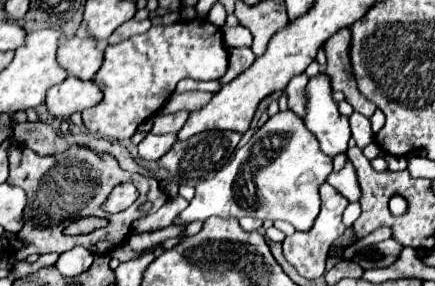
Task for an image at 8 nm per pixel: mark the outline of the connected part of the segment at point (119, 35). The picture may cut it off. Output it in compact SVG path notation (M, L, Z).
M130 19L130 21L122 23L122 25L110 35L108 45L116 45L116 43L126 41L128 37L134 37L134 35L146 33L150 27L152 27L152 21L150 21L150 19L146 19L146 21L134 21L134 19Z

